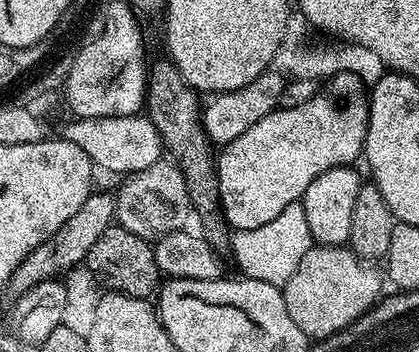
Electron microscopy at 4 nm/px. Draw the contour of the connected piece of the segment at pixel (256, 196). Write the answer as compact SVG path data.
M340 71L327 79L328 87L317 92L312 99L307 100L304 104L299 104L296 108L277 108L272 113L267 114L262 120L258 120L258 124L254 124L254 128L246 128L246 132L242 132L242 136L238 136L238 140L228 143L219 151L218 157L215 159L216 175L218 176L218 188L220 189L220 208L224 212L224 218L228 222L229 227L233 231L253 230L254 228L262 228L262 224L270 224L270 220L274 220L274 216L278 216L278 212L282 212L282 208L286 208L292 202L298 202L303 199L306 188L310 188L310 184L314 184L314 180L318 180L318 176L322 176L322 172L326 172L335 166L352 166L355 158L361 157L364 149L364 137L366 136L366 128L368 127L368 96L369 91L363 80L352 72Z

